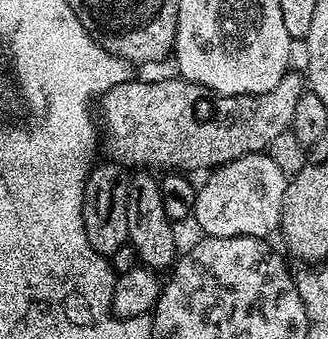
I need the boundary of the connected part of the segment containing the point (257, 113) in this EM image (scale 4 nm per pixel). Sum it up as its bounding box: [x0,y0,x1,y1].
[100,72,304,172]

